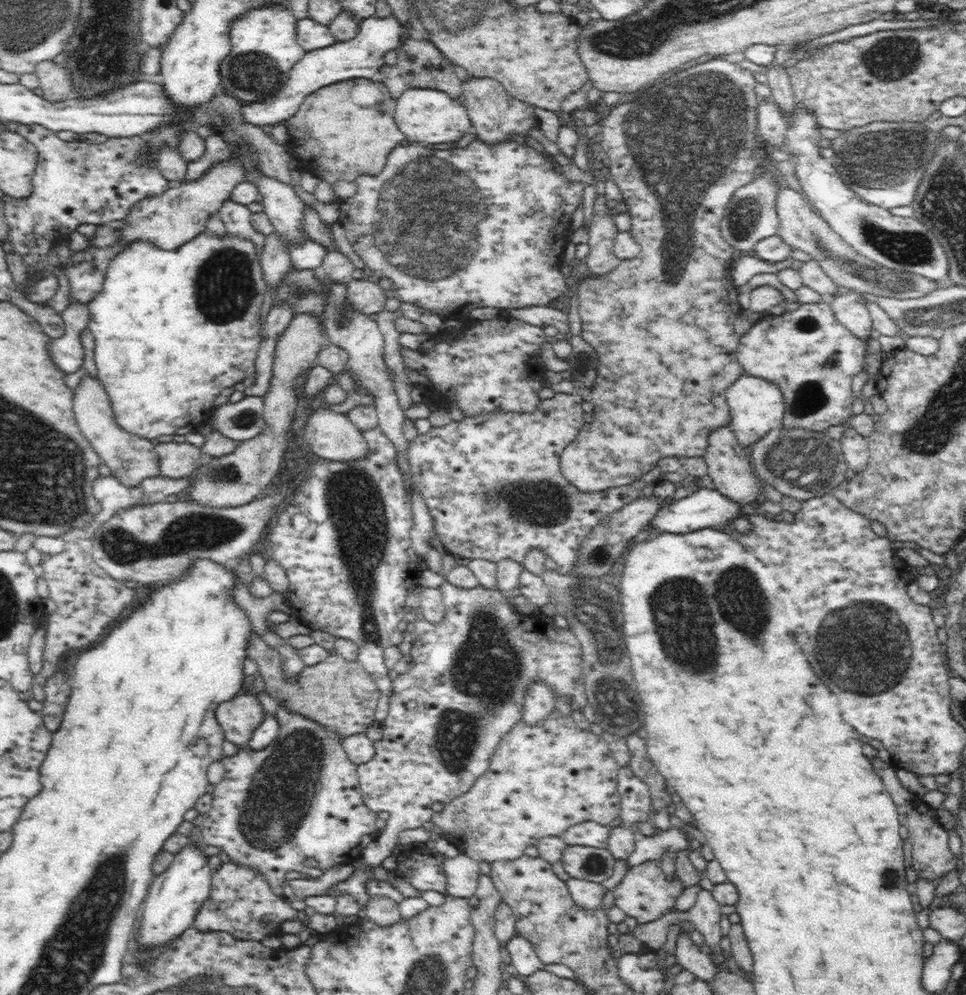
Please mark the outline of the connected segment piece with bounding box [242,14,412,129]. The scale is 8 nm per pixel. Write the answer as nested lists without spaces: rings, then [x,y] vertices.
[[[393,14],[384,18],[368,17],[362,19],[358,25],[358,32],[344,42],[336,42],[332,46],[307,51],[306,54],[289,70],[286,84],[266,102],[252,102],[242,105],[242,119],[244,123],[266,128],[270,125],[280,125],[297,114],[309,94],[322,87],[348,81],[354,78],[370,79],[384,66],[384,55],[389,50],[400,48],[400,36],[410,34],[410,23],[402,25]]]

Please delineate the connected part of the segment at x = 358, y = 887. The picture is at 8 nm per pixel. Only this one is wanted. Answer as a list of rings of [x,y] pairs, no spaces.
[[[444,582],[442,586],[439,587],[440,593],[442,593],[444,608],[446,610],[445,618],[438,624],[432,625],[432,623],[426,621],[425,619],[413,621],[416,628],[413,631],[413,647],[411,650],[410,657],[411,669],[404,674],[399,674],[397,678],[394,678],[392,682],[392,694],[389,695],[389,712],[387,713],[387,718],[382,722],[382,729],[384,729],[381,739],[374,741],[375,754],[367,762],[357,766],[358,776],[359,776],[359,786],[362,793],[365,805],[372,811],[377,812],[388,812],[388,820],[386,822],[385,829],[380,831],[378,838],[374,840],[371,846],[367,846],[358,857],[355,858],[351,863],[354,866],[353,874],[342,882],[338,882],[333,886],[334,896],[339,894],[350,894],[356,898],[356,901],[360,903],[360,908],[364,908],[365,904],[372,898],[368,893],[366,893],[366,887],[364,883],[367,880],[375,879],[372,874],[364,871],[364,868],[376,868],[382,866],[384,860],[390,856],[393,856],[393,848],[396,848],[399,842],[400,832],[404,830],[412,830],[422,827],[424,822],[431,820],[433,814],[432,804],[434,802],[447,803],[450,799],[455,799],[456,797],[466,794],[473,782],[484,774],[488,770],[489,762],[491,756],[500,742],[500,738],[512,730],[512,726],[522,718],[522,706],[523,698],[527,688],[533,682],[542,682],[548,687],[550,691],[554,693],[554,696],[571,696],[572,708],[582,712],[584,706],[586,706],[587,698],[585,695],[585,685],[582,682],[582,647],[580,647],[580,641],[578,641],[577,636],[569,629],[559,629],[554,625],[554,620],[552,618],[543,617],[543,614],[538,614],[539,618],[531,618],[528,616],[522,616],[519,614],[514,606],[512,606],[512,598],[509,594],[504,594],[497,589],[490,590],[484,589],[483,587],[477,587],[474,589],[462,589],[448,582]]]

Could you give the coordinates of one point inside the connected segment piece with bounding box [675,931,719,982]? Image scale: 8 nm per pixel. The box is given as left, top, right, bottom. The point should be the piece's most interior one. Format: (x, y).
(687, 953)

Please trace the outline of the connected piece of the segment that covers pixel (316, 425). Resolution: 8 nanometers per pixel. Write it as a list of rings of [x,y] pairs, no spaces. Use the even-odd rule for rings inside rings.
[[[326,408],[308,415],[301,439],[320,460],[353,461],[367,455],[367,442],[349,416]]]

